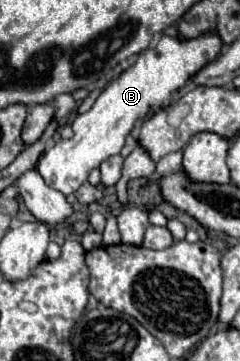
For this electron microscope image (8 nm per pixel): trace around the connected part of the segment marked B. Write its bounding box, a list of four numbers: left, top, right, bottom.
[37,32,223,194]

